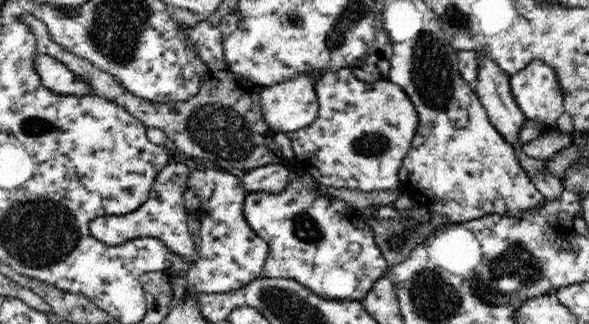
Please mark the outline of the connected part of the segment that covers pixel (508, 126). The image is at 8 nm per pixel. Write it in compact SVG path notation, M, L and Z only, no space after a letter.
M478 49L477 53L477 77L476 89L474 92L479 97L481 104L486 108L488 117L491 118L492 125L498 130L499 134L514 148L522 149L520 140L518 140L518 133L522 129L522 125L527 120L523 111L518 107L515 102L513 92L511 89L511 76L509 73L495 64L491 57L487 57L486 49Z

